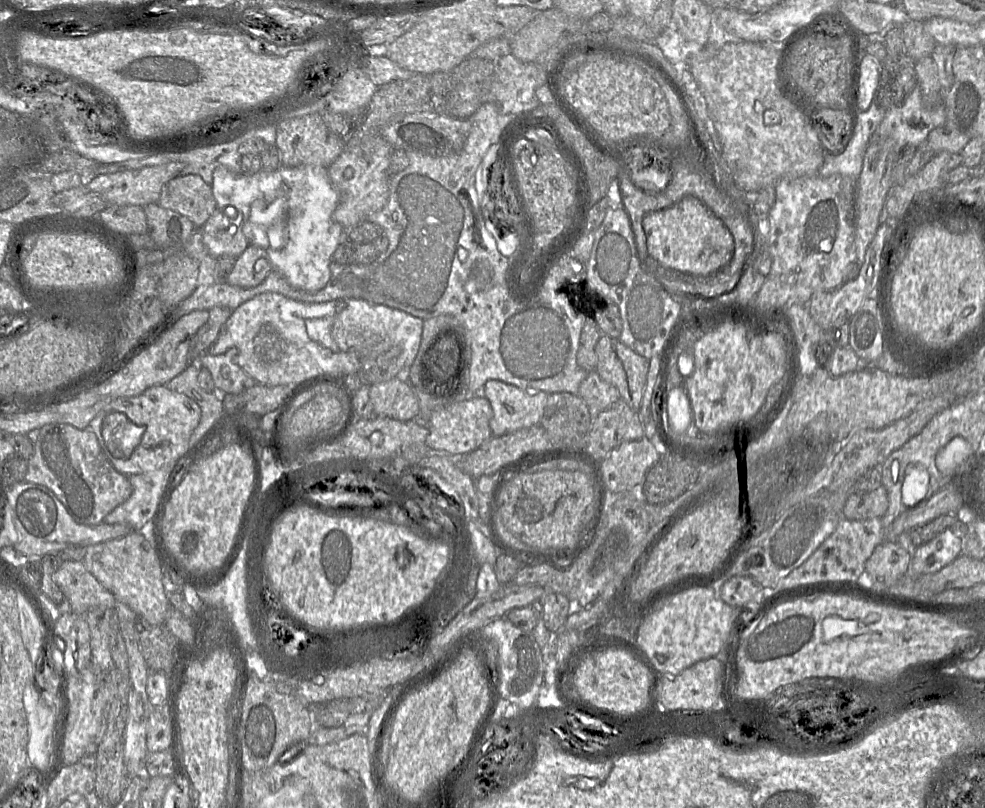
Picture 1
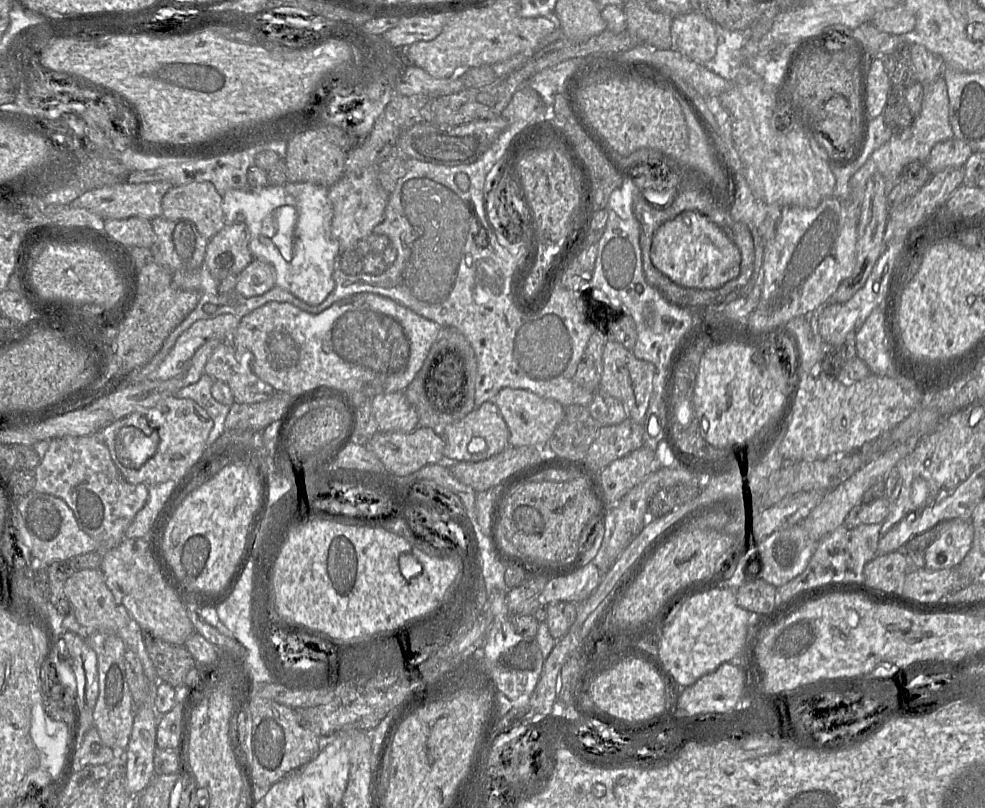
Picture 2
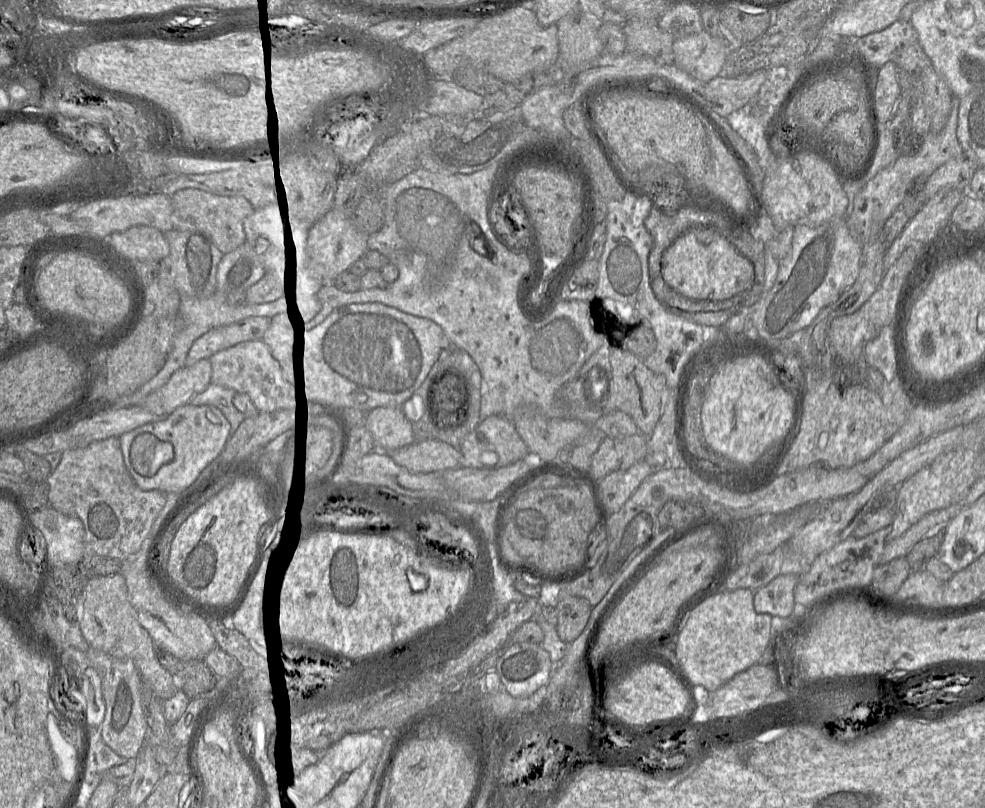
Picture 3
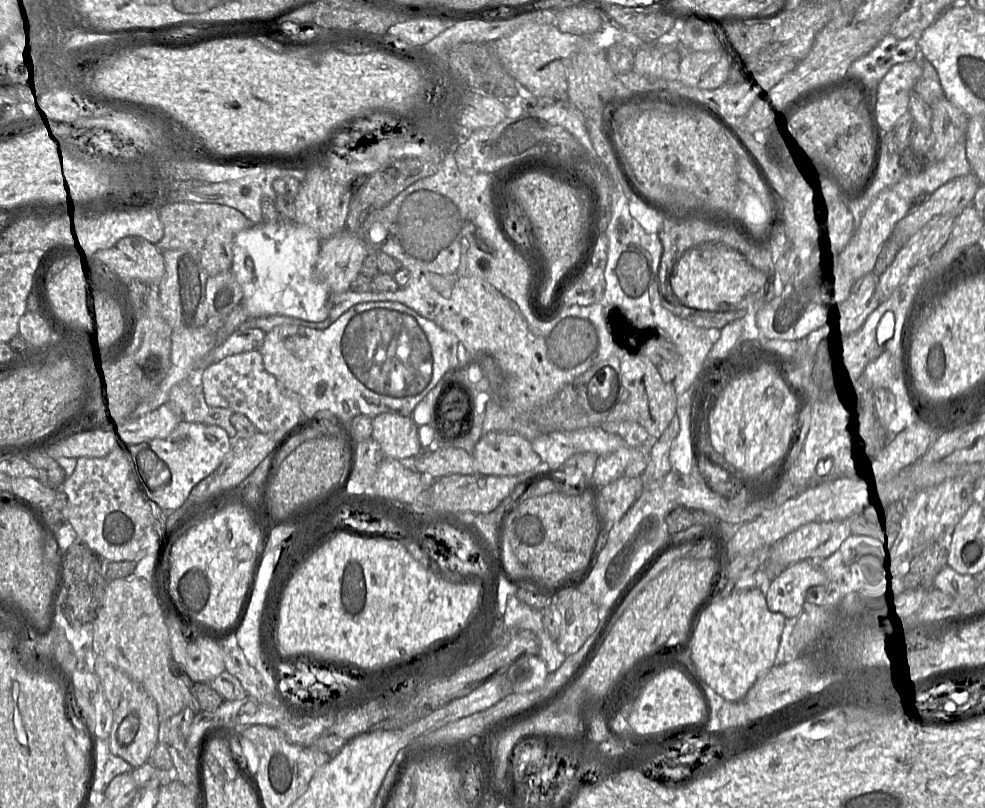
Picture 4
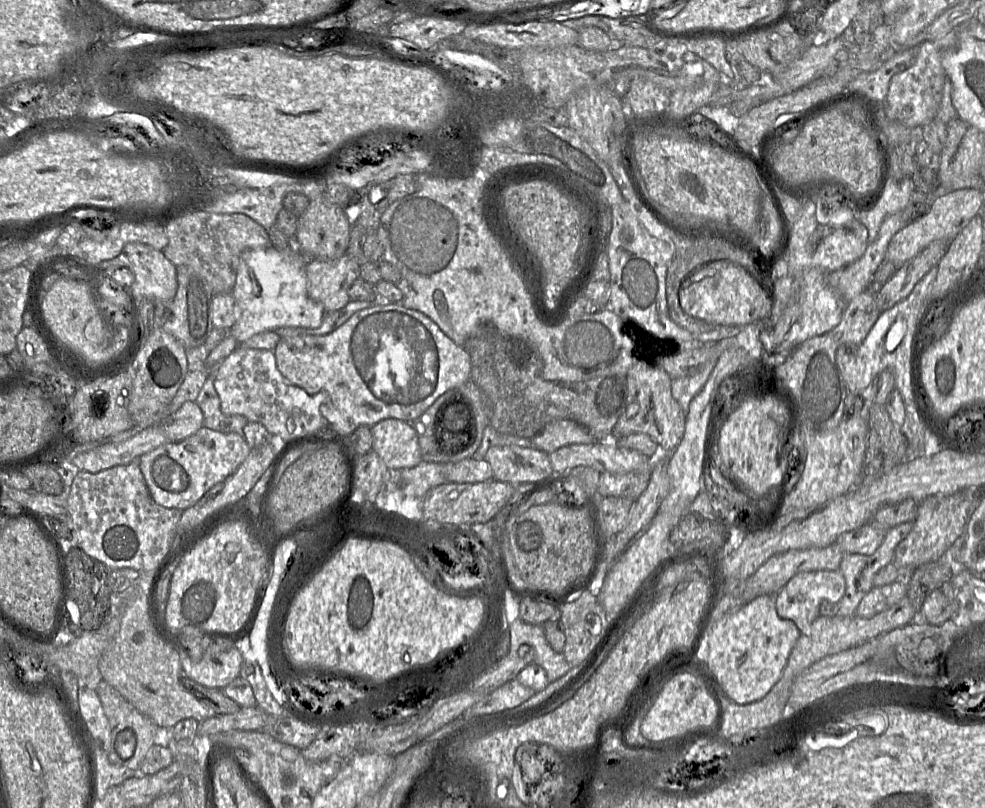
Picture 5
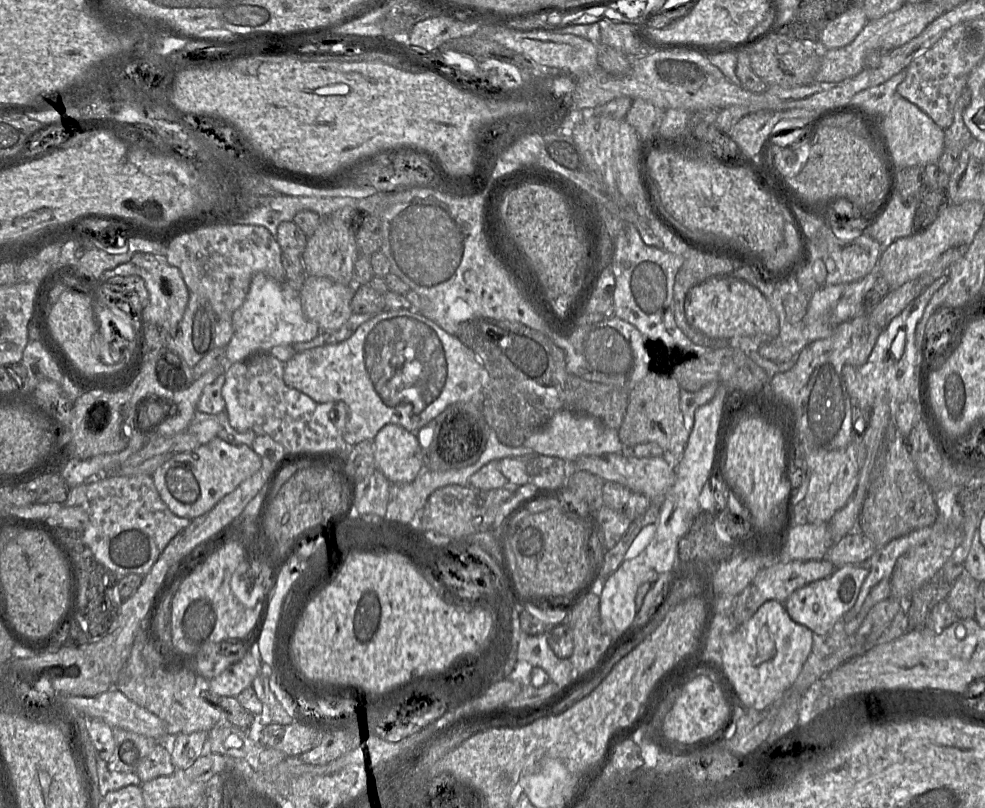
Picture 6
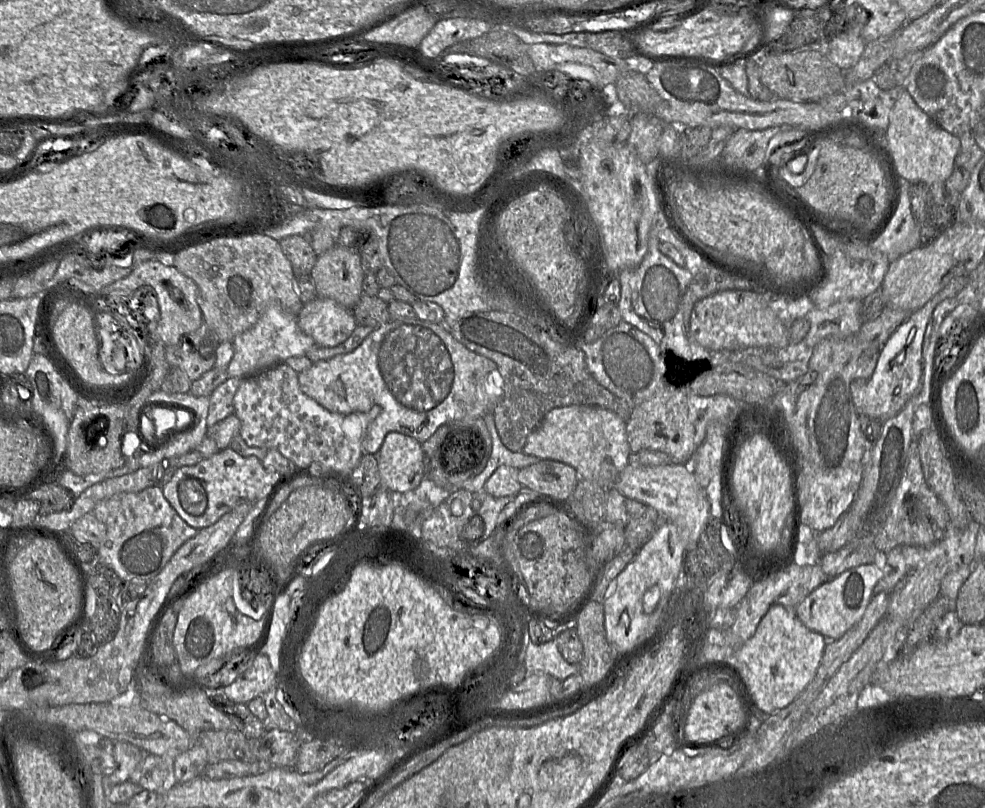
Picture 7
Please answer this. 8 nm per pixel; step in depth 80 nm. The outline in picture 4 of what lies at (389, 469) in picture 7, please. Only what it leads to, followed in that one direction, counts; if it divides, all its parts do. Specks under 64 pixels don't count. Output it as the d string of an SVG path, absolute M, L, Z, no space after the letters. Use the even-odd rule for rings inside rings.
M379 414L372 419L372 431L387 458L409 462L422 452L417 426L409 416Z

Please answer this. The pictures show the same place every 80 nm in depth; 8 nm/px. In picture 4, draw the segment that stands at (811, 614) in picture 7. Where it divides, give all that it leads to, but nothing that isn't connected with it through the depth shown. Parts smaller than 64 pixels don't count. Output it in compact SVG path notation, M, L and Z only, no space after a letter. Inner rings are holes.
M805 561L791 565L772 579L765 594L768 608L787 619L795 619L803 611L808 590L826 585L826 577L817 563Z

